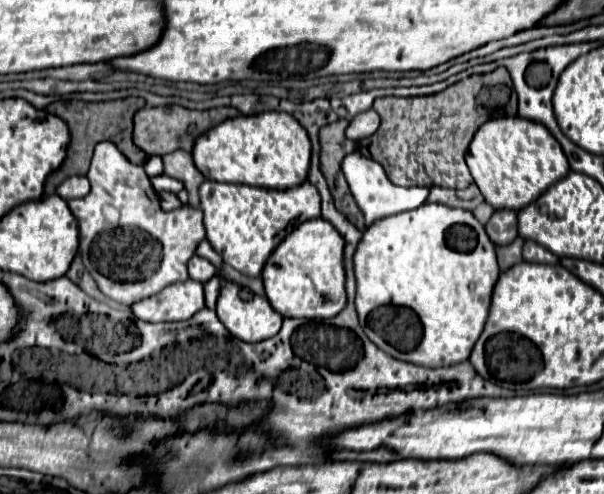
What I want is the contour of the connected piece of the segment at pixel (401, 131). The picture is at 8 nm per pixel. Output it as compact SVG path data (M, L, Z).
M496 68L490 74L474 74L464 78L444 92L416 98L378 98L374 110L378 112L382 124L378 128L380 138L368 138L366 150L370 158L380 162L388 178L398 186L442 186L442 188L466 188L474 180L464 162L464 154L476 134L476 130L492 118L494 110L484 106L482 92L488 84L502 84L510 90L508 106L512 104L514 86L506 68Z

